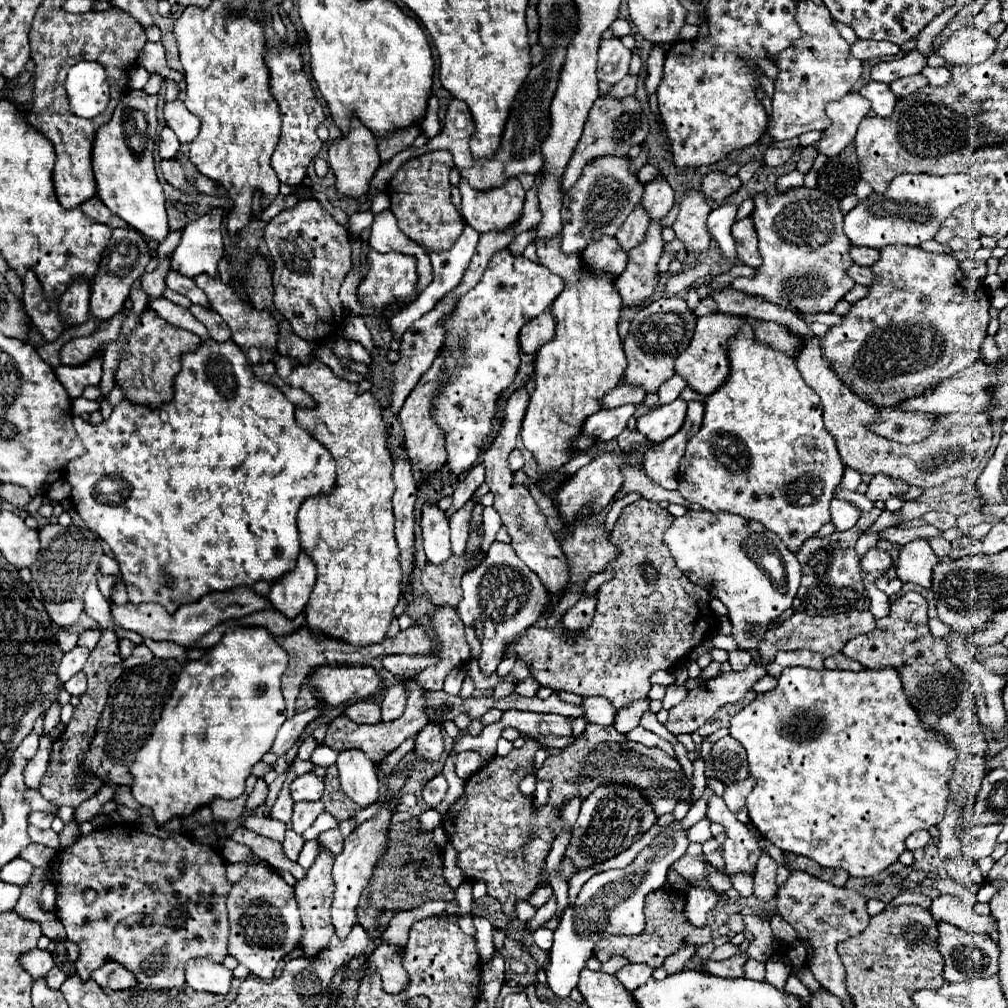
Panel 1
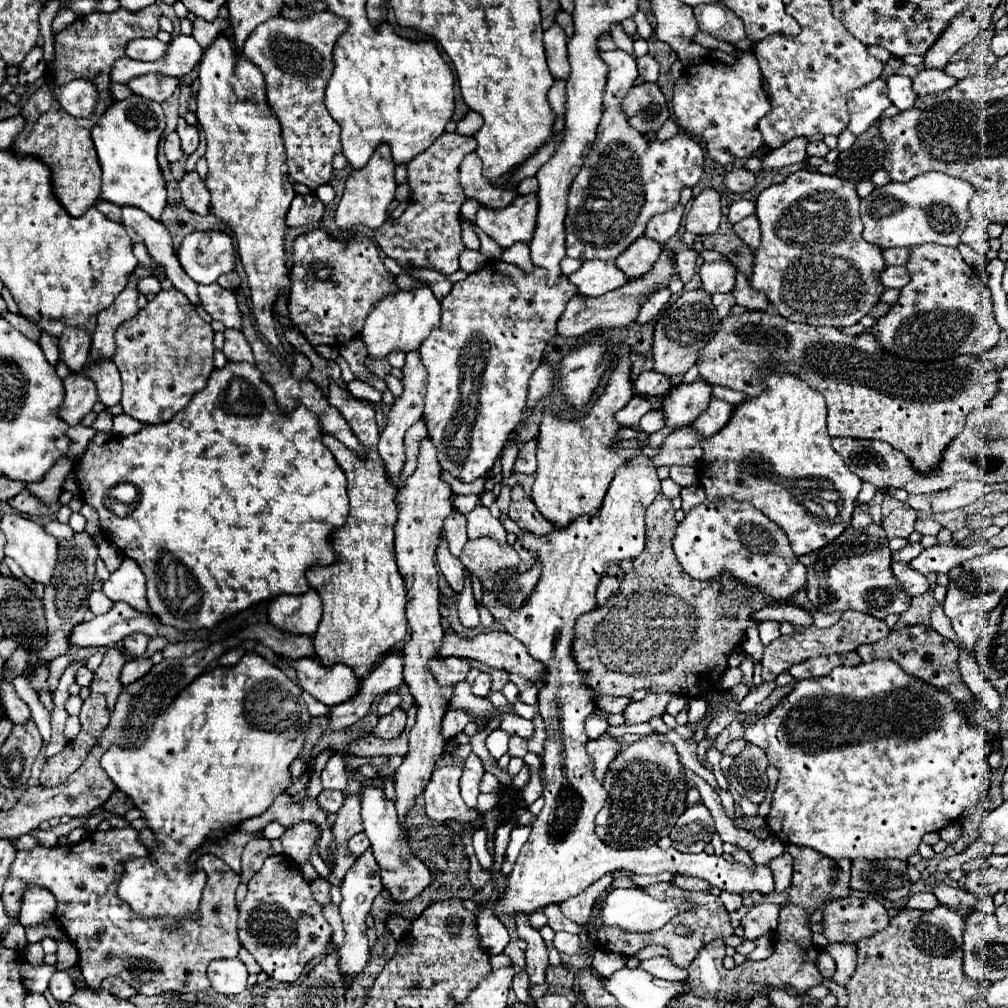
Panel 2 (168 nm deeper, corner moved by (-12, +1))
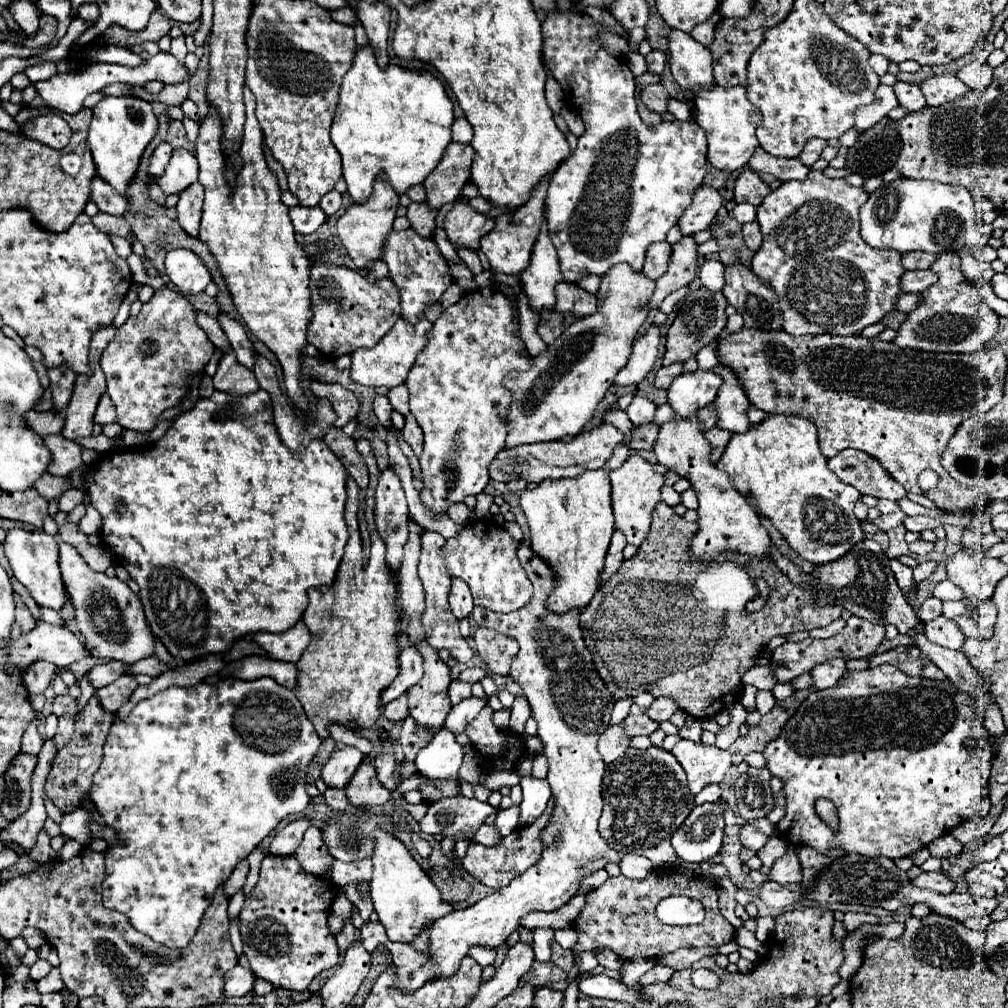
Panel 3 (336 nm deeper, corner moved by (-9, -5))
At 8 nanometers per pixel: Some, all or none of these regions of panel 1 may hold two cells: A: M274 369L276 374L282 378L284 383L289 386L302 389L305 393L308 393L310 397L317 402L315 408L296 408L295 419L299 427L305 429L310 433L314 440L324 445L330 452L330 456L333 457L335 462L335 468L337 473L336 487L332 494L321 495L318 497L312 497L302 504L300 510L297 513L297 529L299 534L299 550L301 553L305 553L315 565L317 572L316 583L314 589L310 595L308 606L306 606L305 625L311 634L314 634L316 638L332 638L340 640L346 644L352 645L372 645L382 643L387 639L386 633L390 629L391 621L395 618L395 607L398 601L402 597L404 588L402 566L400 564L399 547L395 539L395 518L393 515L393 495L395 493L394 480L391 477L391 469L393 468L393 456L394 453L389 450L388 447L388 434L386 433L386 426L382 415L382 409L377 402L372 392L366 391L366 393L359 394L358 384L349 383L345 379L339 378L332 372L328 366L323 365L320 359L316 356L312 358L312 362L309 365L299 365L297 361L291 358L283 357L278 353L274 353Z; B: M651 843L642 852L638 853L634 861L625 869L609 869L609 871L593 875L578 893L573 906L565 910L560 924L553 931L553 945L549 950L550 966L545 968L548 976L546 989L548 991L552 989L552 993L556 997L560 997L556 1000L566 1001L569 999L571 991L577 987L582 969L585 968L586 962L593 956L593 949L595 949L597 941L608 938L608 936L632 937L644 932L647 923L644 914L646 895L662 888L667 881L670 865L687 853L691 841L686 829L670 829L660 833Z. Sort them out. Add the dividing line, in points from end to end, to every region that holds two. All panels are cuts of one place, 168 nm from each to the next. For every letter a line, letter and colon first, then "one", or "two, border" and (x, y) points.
A: one
B: one

